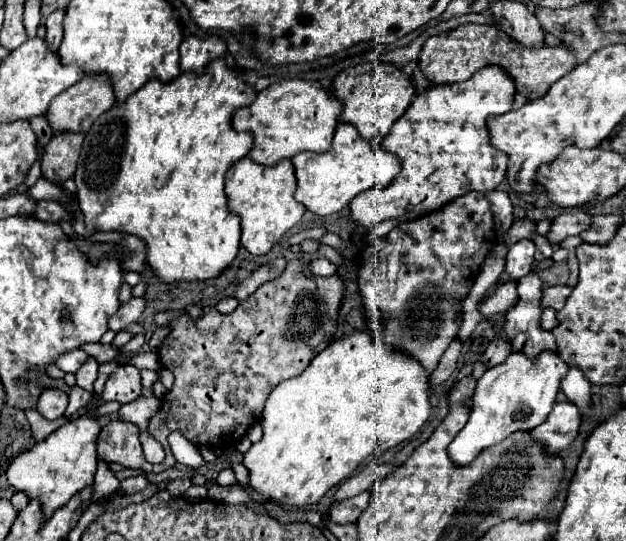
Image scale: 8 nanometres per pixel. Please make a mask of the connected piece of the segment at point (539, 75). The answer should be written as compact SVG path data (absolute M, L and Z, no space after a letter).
M473 23L429 37L419 55L419 67L433 85L449 85L457 81L465 81L475 71L487 65L501 67L513 79L515 83L513 109L519 109L527 101L545 95L557 79L567 75L575 67L575 55L565 45L555 49L553 47L529 49L517 43L515 39L511 39L509 35L505 35L505 31L497 29L495 25L473 25Z

